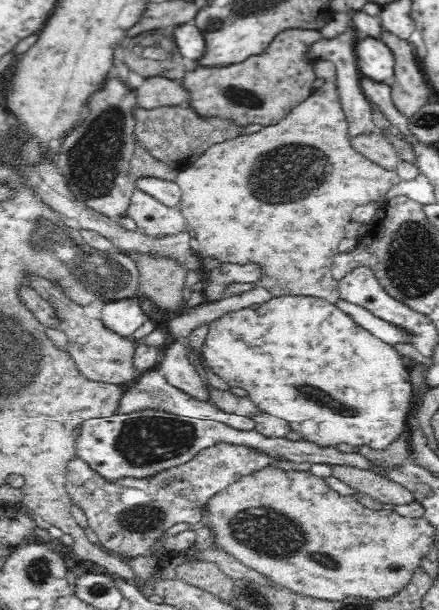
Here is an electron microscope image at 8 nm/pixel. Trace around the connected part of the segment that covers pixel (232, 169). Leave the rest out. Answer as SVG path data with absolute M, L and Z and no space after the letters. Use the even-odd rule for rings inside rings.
M319 60L314 63L313 69L316 77L324 79L326 86L298 104L278 124L213 144L202 156L178 172L175 183L182 191L180 214L187 220L188 228L196 232L198 255L202 259L241 265L258 263L262 271L259 286L270 291L273 297L313 296L335 304L340 299L339 281L333 278L331 268L335 256L340 253L338 245L345 238L344 229L352 220L352 211L356 206L378 200L400 179L395 171L382 169L368 161L352 146L336 65L328 60Z

